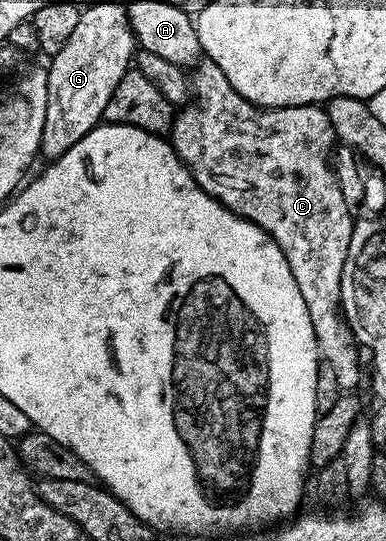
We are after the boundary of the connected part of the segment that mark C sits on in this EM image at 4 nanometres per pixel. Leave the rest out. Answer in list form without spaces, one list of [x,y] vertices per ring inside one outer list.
[[[210,60],[196,62],[190,71],[189,79],[191,81],[192,99],[176,113],[175,122],[171,126],[169,135],[169,141],[175,150],[175,154],[187,165],[193,180],[206,194],[214,196],[222,206],[229,208],[237,216],[257,224],[281,248],[285,260],[289,260],[289,272],[293,272],[293,280],[297,280],[297,288],[301,288],[301,297],[305,299],[305,308],[309,308],[309,320],[313,320],[313,332],[317,336],[322,361],[328,362],[337,372],[337,384],[340,391],[354,391],[351,389],[359,382],[359,356],[355,352],[355,350],[357,351],[357,344],[353,335],[346,321],[341,317],[339,293],[341,292],[341,272],[345,268],[345,256],[349,256],[349,240],[353,236],[355,222],[353,221],[353,211],[345,204],[345,196],[341,196],[339,181],[333,169],[333,151],[336,149],[337,139],[326,109],[319,104],[286,106],[280,110],[265,110],[257,107],[249,100],[242,98],[233,88],[233,84],[229,84],[229,80],[225,80],[225,72],[221,72],[221,68],[217,68],[217,64]]]

